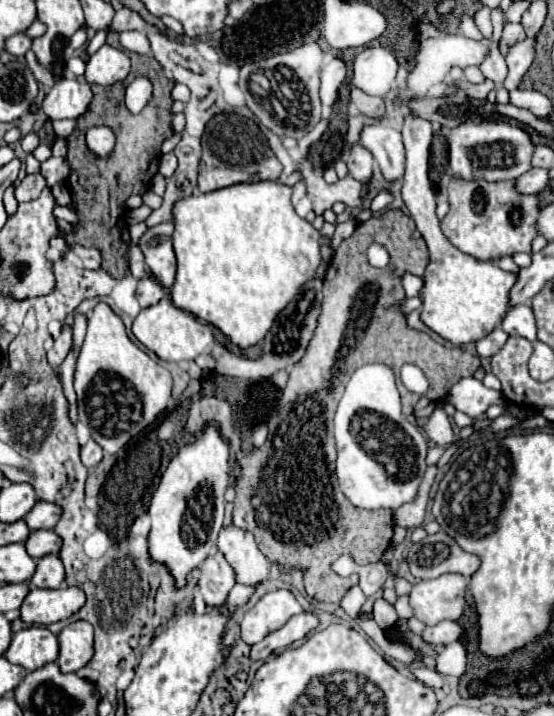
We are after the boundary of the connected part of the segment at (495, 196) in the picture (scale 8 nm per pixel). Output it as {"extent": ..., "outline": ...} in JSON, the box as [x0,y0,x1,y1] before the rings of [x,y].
{"extent":[441,176,537,262],"outline":[[[445,176],[445,184],[451,210],[443,218],[441,230],[455,248],[485,262],[517,252],[531,252],[531,240],[537,236],[537,196],[515,194],[511,190],[513,182],[451,182]]]}

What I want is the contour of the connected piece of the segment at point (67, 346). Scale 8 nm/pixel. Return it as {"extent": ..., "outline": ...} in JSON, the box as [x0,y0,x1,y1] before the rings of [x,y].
{"extent":[47,328,73,370],"outline":[[[63,328],[61,336],[55,340],[53,350],[47,352],[47,360],[49,360],[49,364],[51,364],[55,370],[59,370],[59,366],[61,366],[63,360],[67,358],[67,354],[69,354],[69,350],[71,350],[71,344],[73,344],[71,330],[69,330],[69,328]]]}

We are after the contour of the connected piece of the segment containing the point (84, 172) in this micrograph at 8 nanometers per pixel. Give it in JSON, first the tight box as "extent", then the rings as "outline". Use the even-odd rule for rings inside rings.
{"extent":[64,52,173,278],"outline":[[[129,52],[131,58],[131,72],[139,72],[141,76],[153,76],[153,98],[151,102],[141,110],[141,114],[131,114],[125,104],[123,104],[123,84],[113,84],[113,86],[99,86],[93,84],[93,102],[89,110],[77,118],[77,128],[75,132],[67,138],[69,152],[67,160],[71,167],[71,174],[68,178],[69,192],[71,198],[77,206],[77,216],[79,224],[73,226],[71,232],[64,234],[64,239],[68,246],[81,244],[83,246],[96,246],[102,254],[102,268],[113,278],[123,278],[128,271],[129,246],[121,238],[121,230],[117,228],[117,222],[124,212],[125,201],[131,194],[145,194],[151,178],[153,178],[153,168],[155,162],[159,162],[159,146],[163,140],[169,136],[171,130],[171,90],[173,90],[173,80],[167,80],[163,68],[153,56],[143,56],[137,52]],[[93,126],[111,126],[111,130],[117,136],[117,146],[115,152],[111,154],[109,160],[99,160],[91,156],[91,152],[85,146],[85,132]]]}

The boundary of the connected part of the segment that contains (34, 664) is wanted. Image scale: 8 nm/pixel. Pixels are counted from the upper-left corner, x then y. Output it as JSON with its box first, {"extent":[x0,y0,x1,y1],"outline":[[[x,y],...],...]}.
{"extent":[3,626,59,672],"outline":[[[31,626],[13,634],[13,640],[3,654],[11,664],[19,664],[25,670],[33,672],[49,662],[55,662],[59,656],[57,636],[51,634],[45,626]]]}

